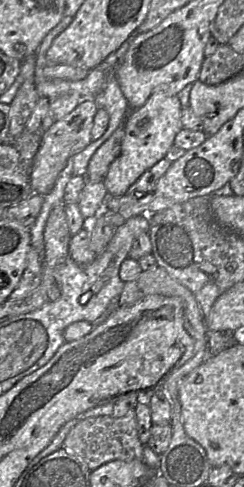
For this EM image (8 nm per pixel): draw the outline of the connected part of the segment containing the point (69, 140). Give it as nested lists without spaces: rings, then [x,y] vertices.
[[[84,98],[70,114],[56,120],[45,131],[30,174],[30,186],[34,194],[48,194],[68,166],[69,160],[92,142],[91,131],[98,109],[99,106],[93,98]]]

